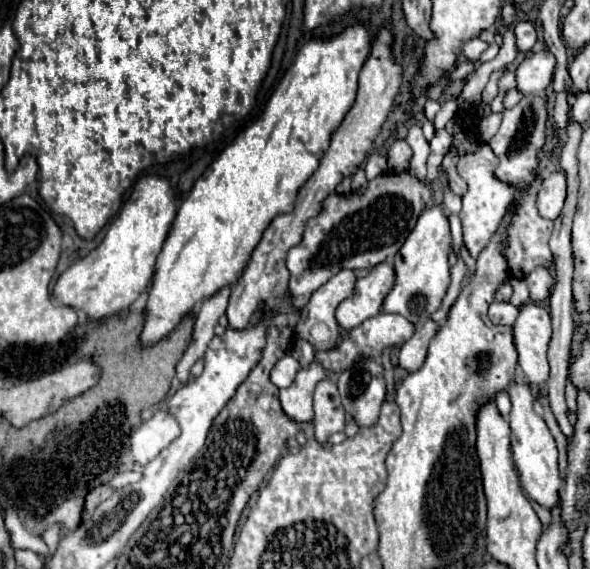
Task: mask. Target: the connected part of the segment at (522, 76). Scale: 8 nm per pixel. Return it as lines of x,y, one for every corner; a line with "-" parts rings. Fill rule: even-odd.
547,49
527,55
515,69
517,89
521,93
543,93
545,87
551,83
553,69
555,57
551,57

